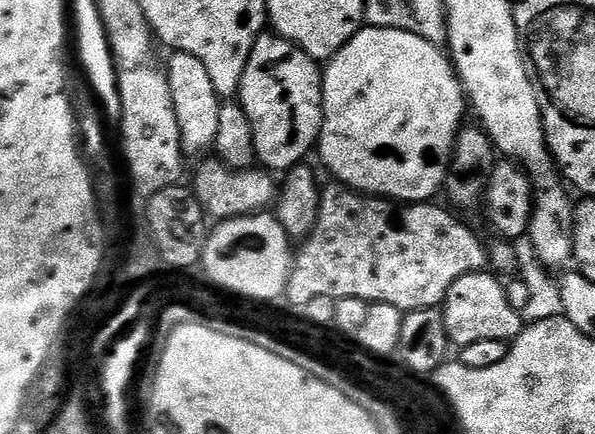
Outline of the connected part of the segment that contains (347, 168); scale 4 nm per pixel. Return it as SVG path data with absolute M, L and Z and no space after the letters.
M364 26L338 54L332 56L323 73L323 129L319 135L317 156L336 176L340 185L354 191L386 198L392 202L427 202L446 185L447 170L451 163L451 152L460 128L464 127L463 111L468 111L469 101L464 93L463 84L455 72L451 57L440 45L426 41L417 34L407 33L404 29L385 29Z

